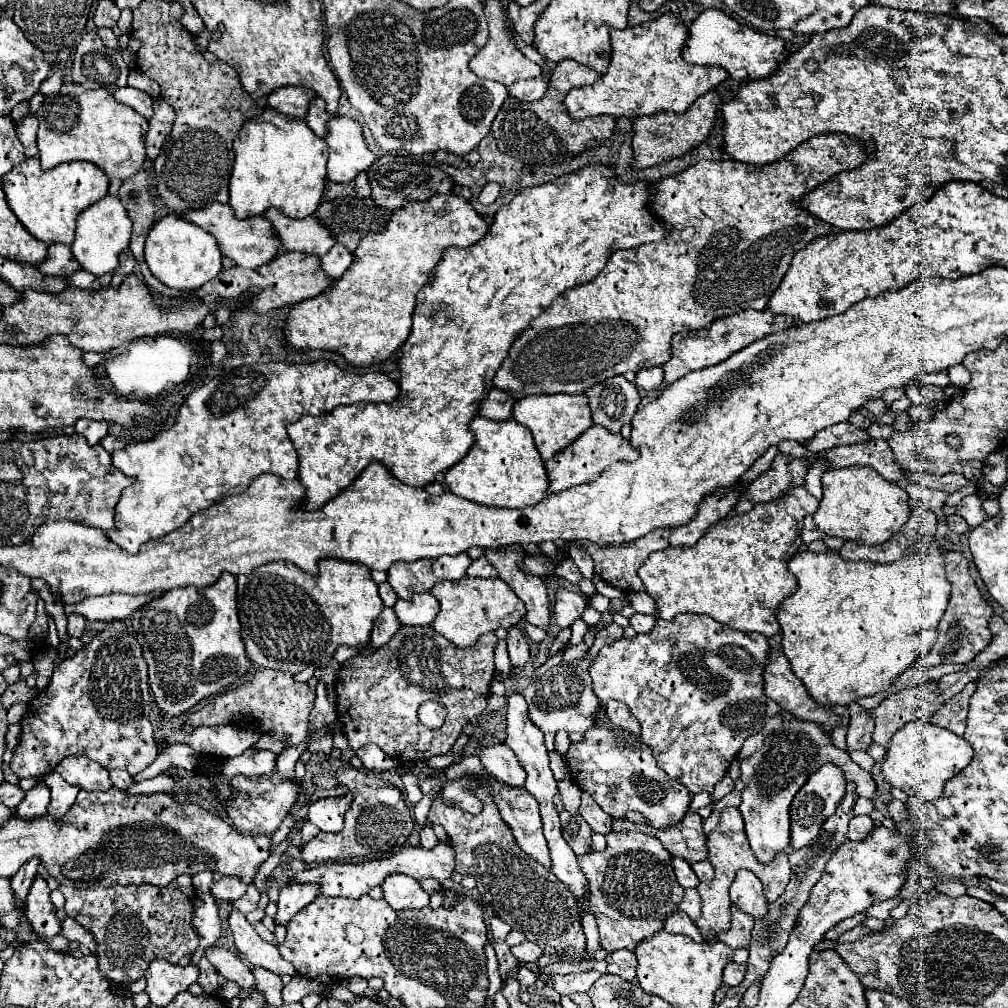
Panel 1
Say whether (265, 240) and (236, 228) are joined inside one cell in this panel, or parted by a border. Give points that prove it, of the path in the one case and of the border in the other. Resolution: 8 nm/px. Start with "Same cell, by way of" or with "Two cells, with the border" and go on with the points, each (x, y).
Same cell, by way of (263, 241)

